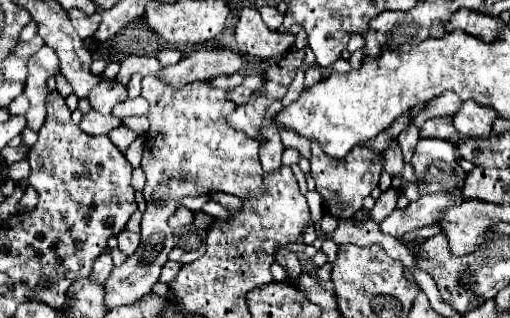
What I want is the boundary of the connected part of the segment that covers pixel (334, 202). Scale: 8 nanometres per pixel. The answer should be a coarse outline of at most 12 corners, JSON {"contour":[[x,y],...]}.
{"contour":[[311,144],[311,174],[325,212],[339,220],[361,210],[379,182],[377,154],[357,146],[329,160]]}

